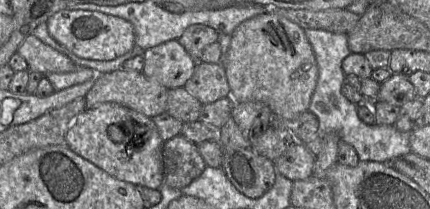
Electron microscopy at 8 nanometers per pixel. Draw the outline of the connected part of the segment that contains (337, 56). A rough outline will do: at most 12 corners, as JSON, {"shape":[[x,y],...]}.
{"shape":[[306,29],[318,65],[308,111],[360,161],[411,153],[410,132],[364,123],[342,94],[347,35]]}

